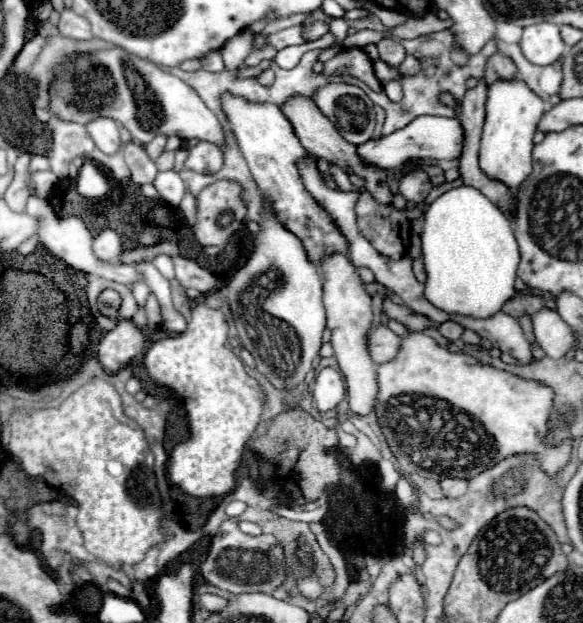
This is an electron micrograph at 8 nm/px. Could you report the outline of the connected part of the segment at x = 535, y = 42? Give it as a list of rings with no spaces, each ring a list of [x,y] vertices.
[[[535,23],[523,29],[521,37],[523,55],[535,65],[551,65],[561,59],[565,43],[561,39],[559,27],[553,23]]]

